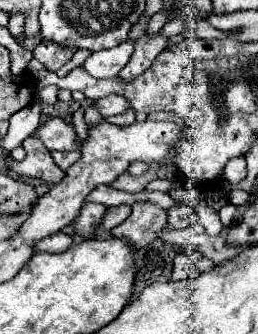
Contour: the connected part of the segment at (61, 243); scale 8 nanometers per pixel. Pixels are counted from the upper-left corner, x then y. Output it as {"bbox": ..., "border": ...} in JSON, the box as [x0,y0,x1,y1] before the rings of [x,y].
{"bbox":[37,233,73,253],"border":[[[55,233],[49,239],[41,239],[41,243],[37,243],[37,251],[57,253],[57,251],[67,251],[69,245],[73,245],[73,237],[65,233]]]}

